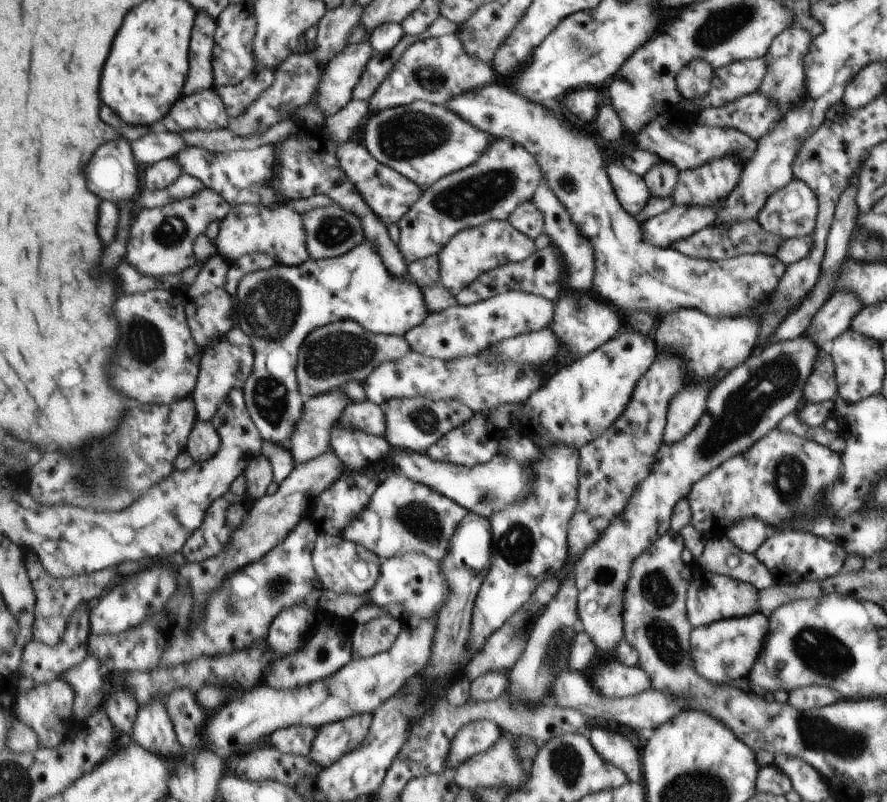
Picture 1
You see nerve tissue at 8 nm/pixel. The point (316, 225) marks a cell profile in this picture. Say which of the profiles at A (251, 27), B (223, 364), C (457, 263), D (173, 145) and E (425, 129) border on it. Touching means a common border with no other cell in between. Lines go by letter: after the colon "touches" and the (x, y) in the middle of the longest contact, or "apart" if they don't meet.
A: apart
B: apart
C: apart
D: apart
E: apart

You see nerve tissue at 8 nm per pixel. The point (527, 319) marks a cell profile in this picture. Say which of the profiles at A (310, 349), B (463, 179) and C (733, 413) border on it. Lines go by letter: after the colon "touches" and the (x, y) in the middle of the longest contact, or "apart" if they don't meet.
A: touches (409, 343)
B: apart
C: apart

